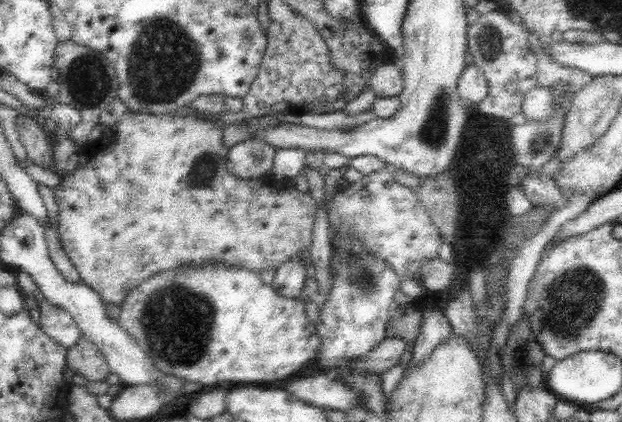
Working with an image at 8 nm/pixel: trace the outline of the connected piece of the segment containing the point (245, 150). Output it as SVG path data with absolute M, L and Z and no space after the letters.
M249 138L232 145L227 153L226 169L241 179L270 176L277 148L265 140Z

